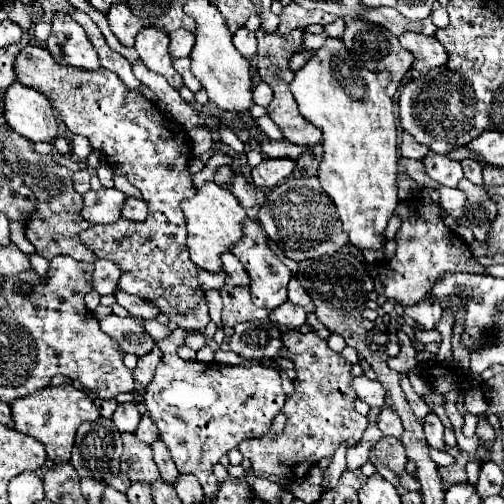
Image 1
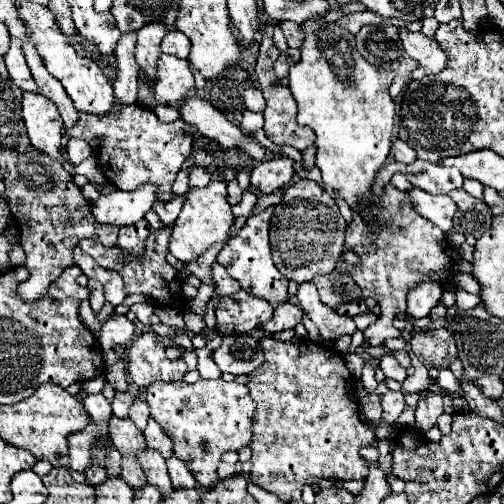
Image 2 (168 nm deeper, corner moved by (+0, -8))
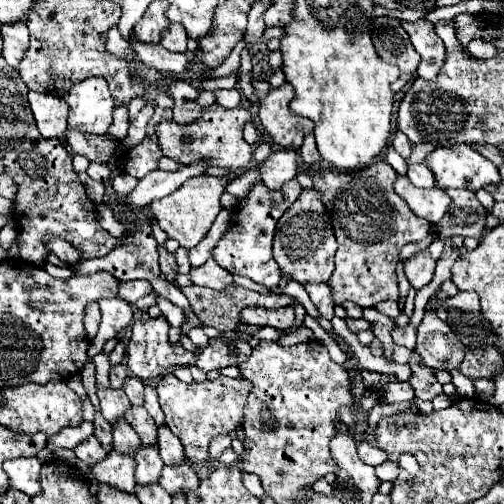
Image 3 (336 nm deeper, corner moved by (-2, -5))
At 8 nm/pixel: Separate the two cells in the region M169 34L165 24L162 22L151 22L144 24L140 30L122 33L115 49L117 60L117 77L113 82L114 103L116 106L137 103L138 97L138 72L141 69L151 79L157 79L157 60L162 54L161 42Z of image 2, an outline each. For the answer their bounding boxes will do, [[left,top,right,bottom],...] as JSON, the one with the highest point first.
[[134,22,169,79],[113,31,139,106]]

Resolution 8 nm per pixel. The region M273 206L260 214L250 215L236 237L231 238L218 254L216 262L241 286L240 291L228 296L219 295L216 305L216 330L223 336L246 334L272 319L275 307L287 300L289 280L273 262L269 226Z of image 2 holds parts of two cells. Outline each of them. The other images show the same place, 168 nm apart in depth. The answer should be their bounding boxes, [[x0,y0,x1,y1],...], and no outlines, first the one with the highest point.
[[216,206,289,307],[216,289,275,336]]

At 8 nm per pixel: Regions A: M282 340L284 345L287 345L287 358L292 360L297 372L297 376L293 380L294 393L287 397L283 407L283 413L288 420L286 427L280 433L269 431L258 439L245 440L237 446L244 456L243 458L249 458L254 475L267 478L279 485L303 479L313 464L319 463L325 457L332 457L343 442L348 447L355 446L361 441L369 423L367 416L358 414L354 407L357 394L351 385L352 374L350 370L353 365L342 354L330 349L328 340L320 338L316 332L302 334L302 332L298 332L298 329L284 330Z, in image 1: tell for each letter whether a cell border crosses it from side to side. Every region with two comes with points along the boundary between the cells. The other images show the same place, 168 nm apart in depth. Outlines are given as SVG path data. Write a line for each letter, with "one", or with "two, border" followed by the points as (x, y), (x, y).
A: one

